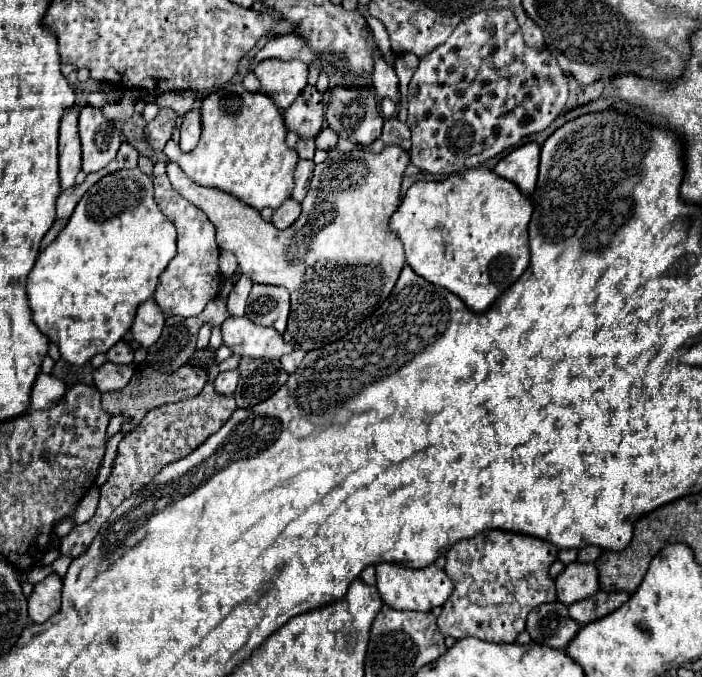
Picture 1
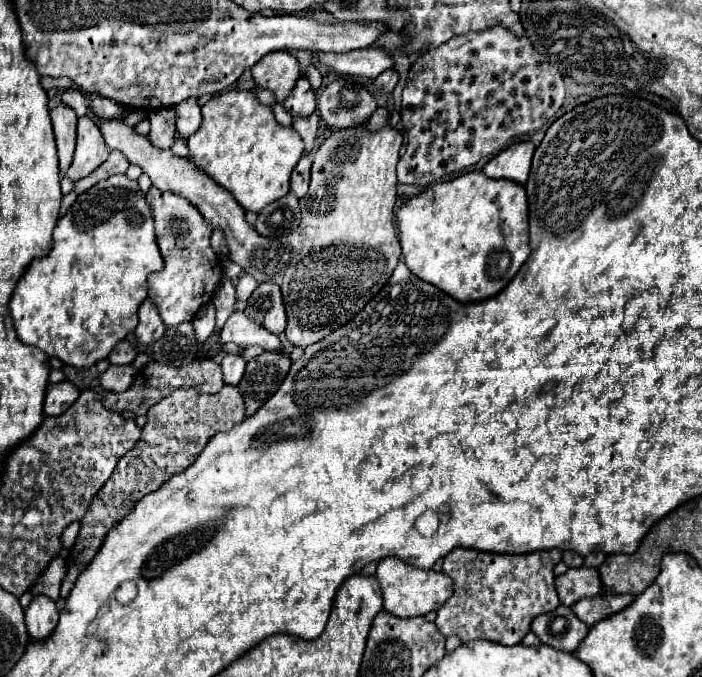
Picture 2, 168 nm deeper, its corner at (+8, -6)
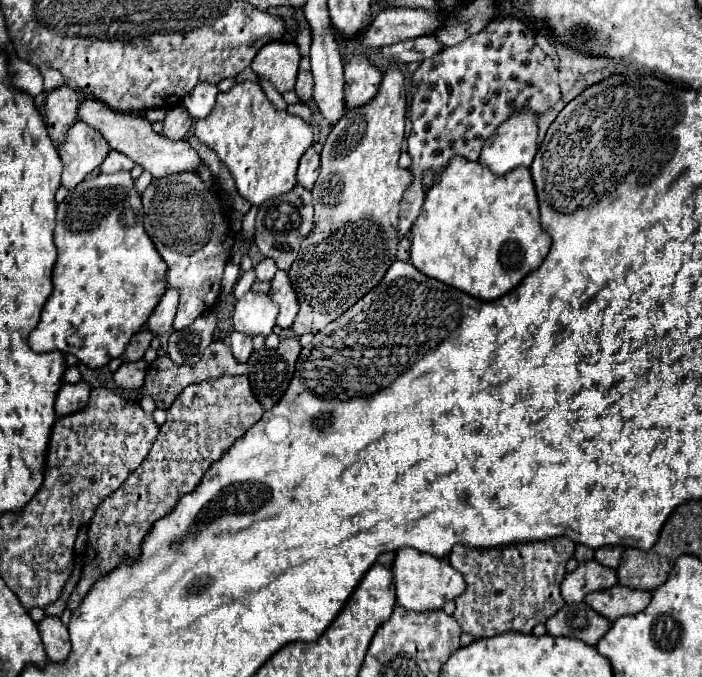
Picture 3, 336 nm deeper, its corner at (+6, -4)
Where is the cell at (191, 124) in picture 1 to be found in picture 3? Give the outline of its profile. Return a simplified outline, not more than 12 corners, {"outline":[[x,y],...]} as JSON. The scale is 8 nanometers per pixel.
{"outline":[[198,84],[182,102],[194,120],[210,114],[216,84]]}

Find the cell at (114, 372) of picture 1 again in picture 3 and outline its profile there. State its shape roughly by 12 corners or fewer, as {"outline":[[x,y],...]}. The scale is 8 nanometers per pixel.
{"outline":[[144,360],[124,362],[114,382],[124,390],[144,384],[148,364]]}

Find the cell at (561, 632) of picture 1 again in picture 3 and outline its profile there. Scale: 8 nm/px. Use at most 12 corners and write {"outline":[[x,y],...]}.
{"outline":[[566,604],[548,634],[594,646],[612,622],[588,604]]}

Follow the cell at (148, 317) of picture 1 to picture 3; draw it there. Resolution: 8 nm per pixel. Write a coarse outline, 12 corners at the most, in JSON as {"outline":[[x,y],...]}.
{"outline":[[168,288],[148,320],[162,336],[172,328],[178,292]]}

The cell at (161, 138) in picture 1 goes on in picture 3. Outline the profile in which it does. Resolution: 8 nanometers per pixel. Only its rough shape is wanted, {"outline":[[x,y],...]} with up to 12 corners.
{"outline":[[182,104],[164,118],[164,134],[182,140],[194,120]]}

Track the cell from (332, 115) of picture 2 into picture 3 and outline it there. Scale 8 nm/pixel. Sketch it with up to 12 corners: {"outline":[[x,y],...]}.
{"outline":[[368,58],[344,66],[346,104],[376,96],[382,72]]}

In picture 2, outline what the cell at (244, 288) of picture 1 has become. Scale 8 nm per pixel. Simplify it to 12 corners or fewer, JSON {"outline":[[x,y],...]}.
{"outline":[[248,274],[236,286],[236,300],[248,300],[258,282]]}

